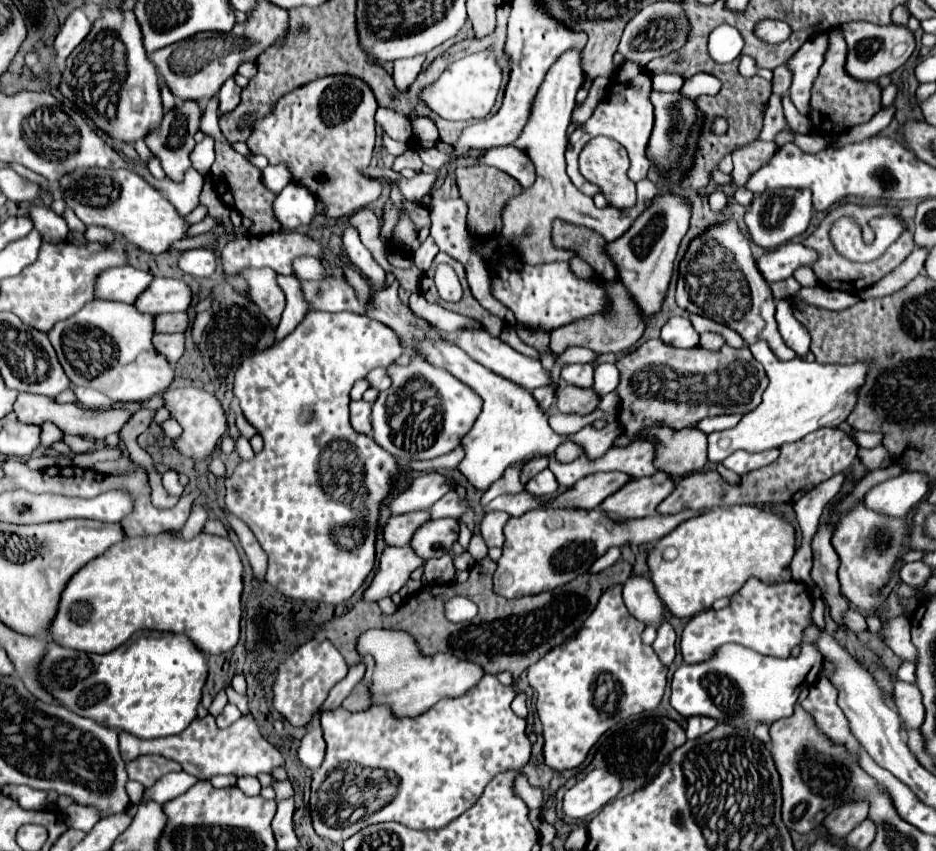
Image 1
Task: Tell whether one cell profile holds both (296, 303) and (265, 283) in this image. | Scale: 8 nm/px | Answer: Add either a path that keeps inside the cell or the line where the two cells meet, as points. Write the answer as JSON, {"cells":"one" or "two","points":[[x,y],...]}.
{"cells":"two","points":[[276,326],[278,326],[281,320],[281,315],[286,305],[285,294],[276,282],[278,274]]}

